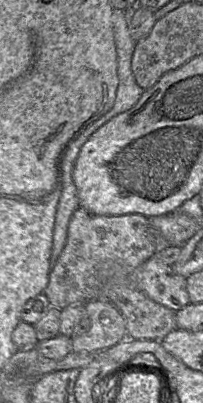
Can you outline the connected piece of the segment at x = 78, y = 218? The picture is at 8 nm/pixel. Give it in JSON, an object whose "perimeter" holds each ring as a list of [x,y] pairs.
{"perimeter":[[[79,207],[69,221],[65,246],[52,265],[48,284],[43,292],[50,306],[64,309],[76,303],[106,300],[115,305],[124,316],[127,338],[161,341],[168,333],[176,329],[176,312],[153,301],[133,285],[133,272],[158,251],[153,238],[154,231],[156,230],[151,226],[149,218],[141,214],[101,216]]]}

